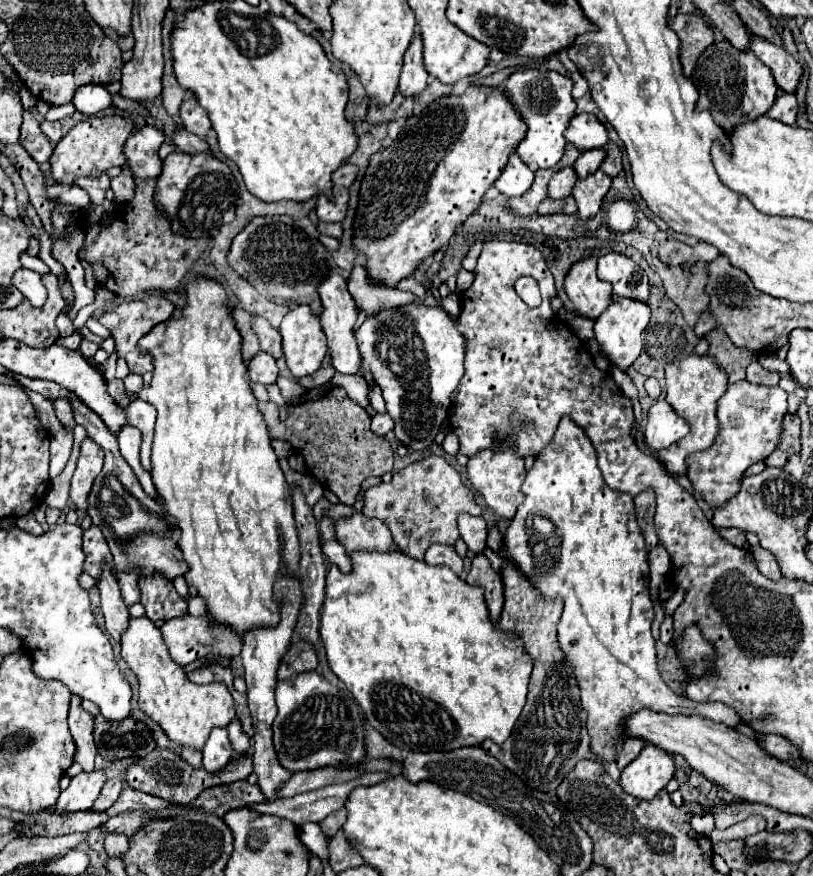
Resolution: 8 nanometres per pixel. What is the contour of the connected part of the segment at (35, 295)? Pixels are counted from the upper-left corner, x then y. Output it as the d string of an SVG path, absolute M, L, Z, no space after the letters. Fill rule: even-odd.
M21 268L13 276L13 284L31 302L31 306L39 308L39 306L45 304L47 290L45 290L45 286L41 282L41 274L37 274L33 270L27 270L27 268Z

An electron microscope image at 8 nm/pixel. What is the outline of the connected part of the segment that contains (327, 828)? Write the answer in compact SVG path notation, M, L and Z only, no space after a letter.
M341 808L341 810L337 810L335 814L331 814L331 816L327 816L319 826L321 826L321 830L323 830L323 834L327 836L327 838L331 838L343 824L345 824L345 818L347 816L347 810L345 808Z

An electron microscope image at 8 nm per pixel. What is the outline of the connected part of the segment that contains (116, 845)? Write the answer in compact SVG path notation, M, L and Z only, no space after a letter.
M119 834L105 836L105 852L109 858L113 858L113 856L123 858L127 848L129 848L129 840L125 836L119 836Z

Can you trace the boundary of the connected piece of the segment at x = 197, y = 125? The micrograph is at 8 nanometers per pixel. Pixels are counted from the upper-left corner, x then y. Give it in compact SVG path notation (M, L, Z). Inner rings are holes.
M187 92L185 100L181 104L181 120L183 120L183 126L189 132L197 134L199 138L205 138L207 132L209 132L209 128L211 128L211 122L209 122L207 112L199 106L197 98L191 92Z

